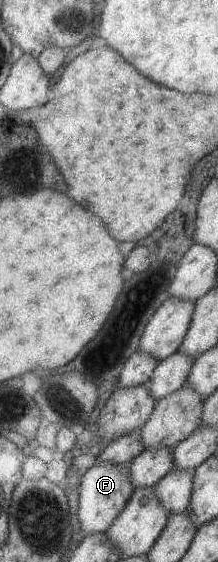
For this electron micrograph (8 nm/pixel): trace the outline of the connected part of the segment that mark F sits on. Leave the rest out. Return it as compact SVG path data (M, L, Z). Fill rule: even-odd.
M95 462L90 468L87 468L77 487L75 515L83 535L97 535L97 533L107 531L110 523L113 523L113 519L117 517L117 513L122 507L125 507L133 490L133 485L129 483L129 475L127 475L127 464L115 465L113 463L111 465L111 463Z

